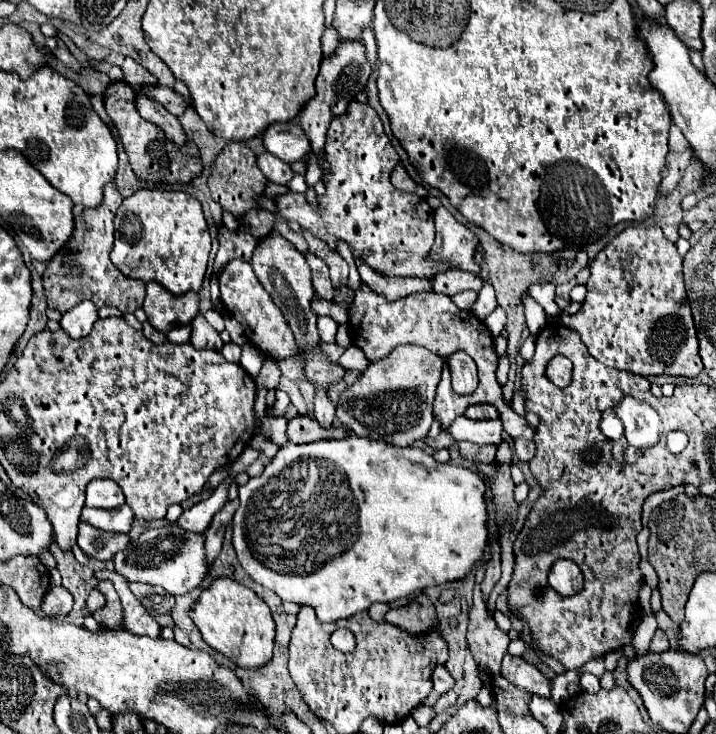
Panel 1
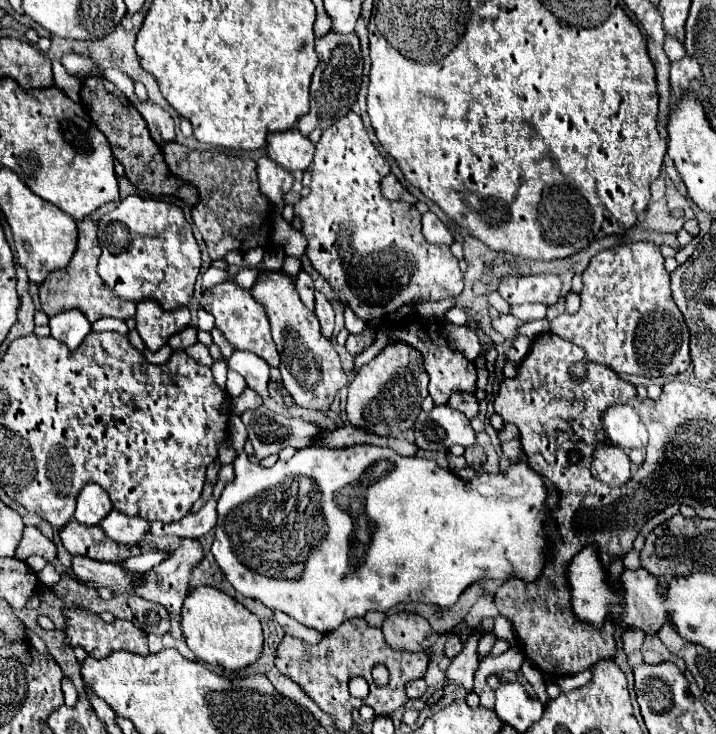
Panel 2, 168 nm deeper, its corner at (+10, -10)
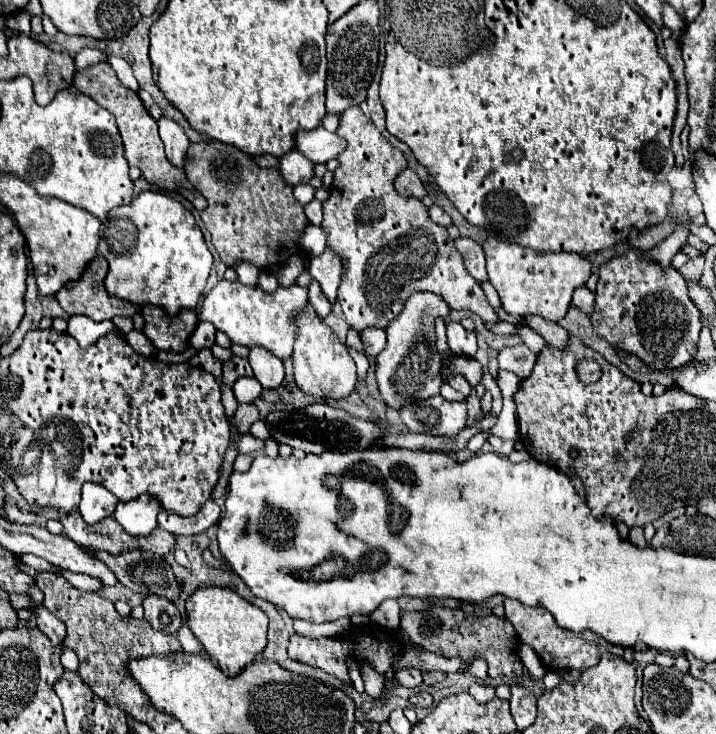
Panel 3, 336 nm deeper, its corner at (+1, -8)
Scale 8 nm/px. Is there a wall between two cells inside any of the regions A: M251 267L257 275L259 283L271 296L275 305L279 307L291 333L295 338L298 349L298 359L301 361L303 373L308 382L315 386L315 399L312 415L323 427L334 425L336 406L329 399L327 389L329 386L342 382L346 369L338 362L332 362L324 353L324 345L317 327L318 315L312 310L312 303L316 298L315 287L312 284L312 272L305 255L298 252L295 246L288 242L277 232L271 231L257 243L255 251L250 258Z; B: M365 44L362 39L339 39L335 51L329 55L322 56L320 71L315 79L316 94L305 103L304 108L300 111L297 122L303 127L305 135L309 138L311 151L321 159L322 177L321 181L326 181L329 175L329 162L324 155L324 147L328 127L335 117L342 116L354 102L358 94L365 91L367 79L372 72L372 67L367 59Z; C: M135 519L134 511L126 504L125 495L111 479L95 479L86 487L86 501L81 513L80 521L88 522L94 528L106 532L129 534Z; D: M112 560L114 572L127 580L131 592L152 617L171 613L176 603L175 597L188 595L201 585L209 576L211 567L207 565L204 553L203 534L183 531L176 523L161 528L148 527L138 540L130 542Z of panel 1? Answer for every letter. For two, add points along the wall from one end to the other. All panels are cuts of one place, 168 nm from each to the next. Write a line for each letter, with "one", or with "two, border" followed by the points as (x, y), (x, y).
A: one
B: one
C: two, border (125, 504), (110, 509), (85, 505)
D: two, border (129, 583), (142, 582), (158, 585), (174, 597)

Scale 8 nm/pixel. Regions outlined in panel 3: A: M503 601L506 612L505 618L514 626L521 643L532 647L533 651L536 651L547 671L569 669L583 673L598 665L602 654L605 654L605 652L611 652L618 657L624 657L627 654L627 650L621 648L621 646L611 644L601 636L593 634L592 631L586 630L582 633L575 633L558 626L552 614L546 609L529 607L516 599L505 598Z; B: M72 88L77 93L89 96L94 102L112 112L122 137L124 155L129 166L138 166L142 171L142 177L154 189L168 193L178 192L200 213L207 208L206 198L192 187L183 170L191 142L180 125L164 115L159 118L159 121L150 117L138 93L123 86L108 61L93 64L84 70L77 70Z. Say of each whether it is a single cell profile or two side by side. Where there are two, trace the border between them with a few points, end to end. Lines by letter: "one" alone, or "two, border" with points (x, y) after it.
A: one
B: two, border (157, 121), (158, 134), (164, 148), (165, 157), (182, 169)

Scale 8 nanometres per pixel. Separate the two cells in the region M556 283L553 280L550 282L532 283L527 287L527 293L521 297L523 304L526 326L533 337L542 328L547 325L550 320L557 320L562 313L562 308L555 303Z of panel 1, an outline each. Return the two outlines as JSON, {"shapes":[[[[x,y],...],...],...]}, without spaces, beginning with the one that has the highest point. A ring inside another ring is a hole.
{"shapes":[[[[550,280],[550,282],[532,283],[527,287],[526,294],[543,307],[550,320],[557,320],[563,314],[562,308],[559,308],[554,299],[556,296],[555,281]]],[[[527,294],[521,297],[521,304],[523,304],[526,326],[529,328],[531,335],[537,337],[541,329],[549,323],[547,314],[543,307]]]]}

